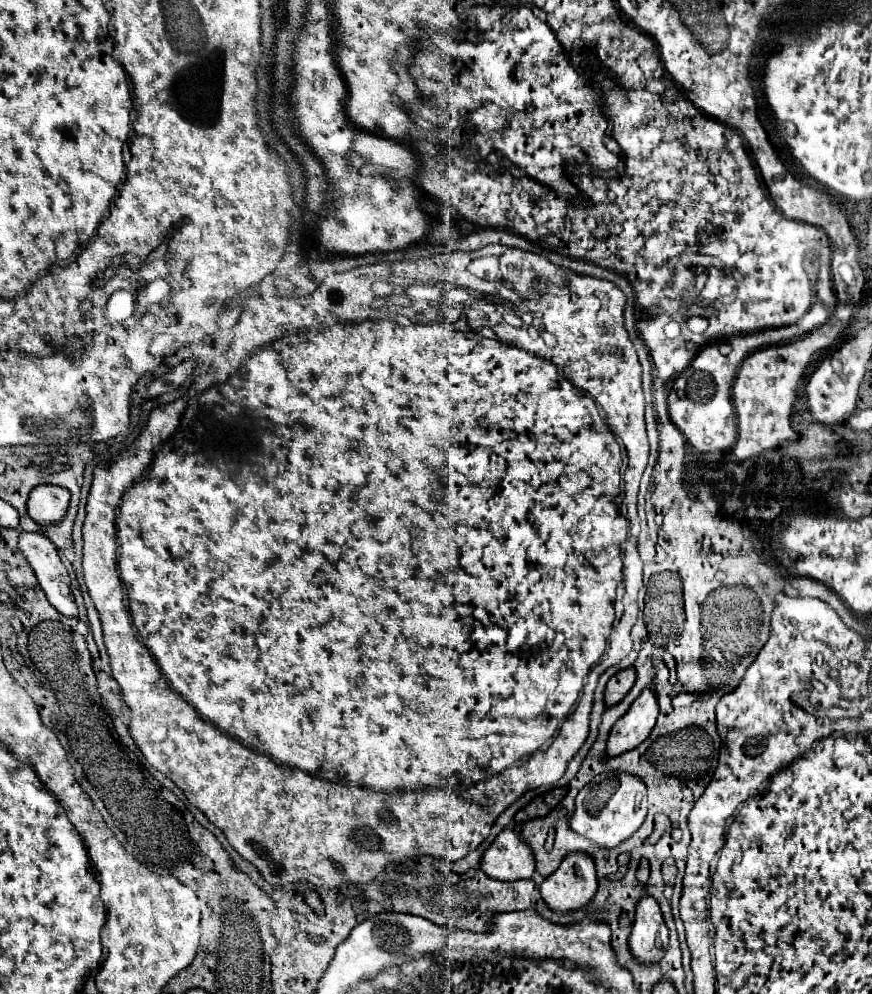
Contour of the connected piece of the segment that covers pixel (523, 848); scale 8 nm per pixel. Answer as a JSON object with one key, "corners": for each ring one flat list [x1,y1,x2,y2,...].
{"corners":[[504,828,484,852,480,868,488,878,494,880,512,882,532,878,534,856,512,828]]}

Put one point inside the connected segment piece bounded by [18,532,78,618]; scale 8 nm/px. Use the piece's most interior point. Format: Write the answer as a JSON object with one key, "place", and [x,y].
{"place":[39,551]}

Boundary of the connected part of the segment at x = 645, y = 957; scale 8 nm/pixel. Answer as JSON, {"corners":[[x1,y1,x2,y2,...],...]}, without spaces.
{"corners":[[650,896,642,898,636,906,636,918,628,946,634,960,644,966,658,964,668,950,668,928,658,902]]}

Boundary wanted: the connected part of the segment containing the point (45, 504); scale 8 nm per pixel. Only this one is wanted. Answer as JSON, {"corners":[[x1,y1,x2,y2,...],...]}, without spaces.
{"corners":[[44,484,34,488,34,492,30,492,28,514,40,526,52,526,66,516,68,504,70,504,70,492,66,488]]}

